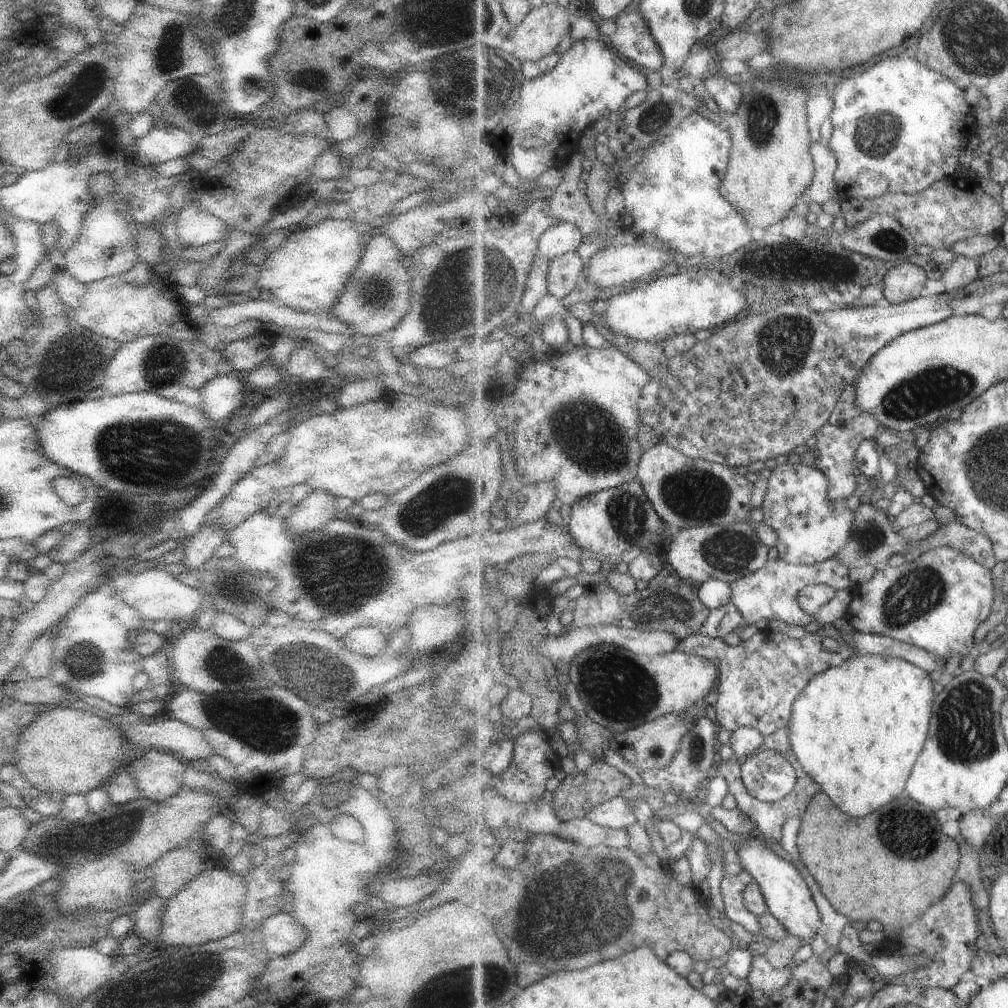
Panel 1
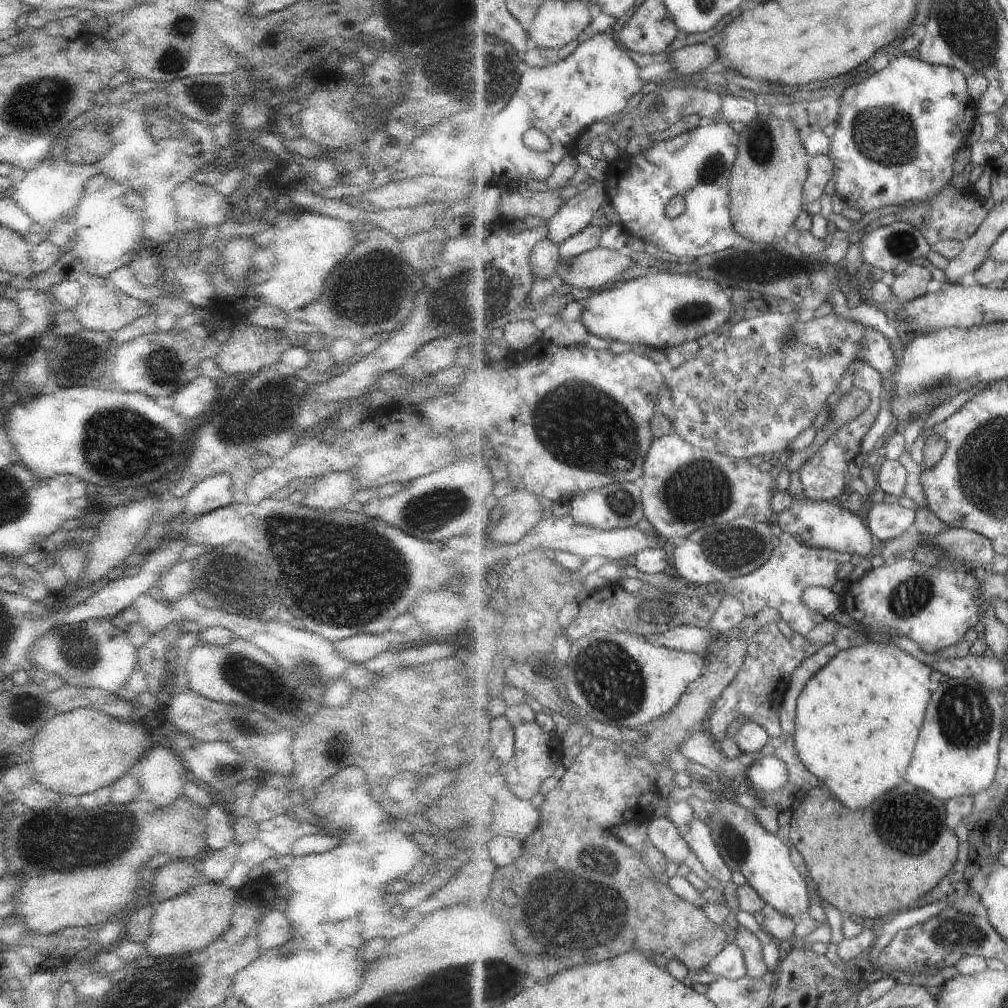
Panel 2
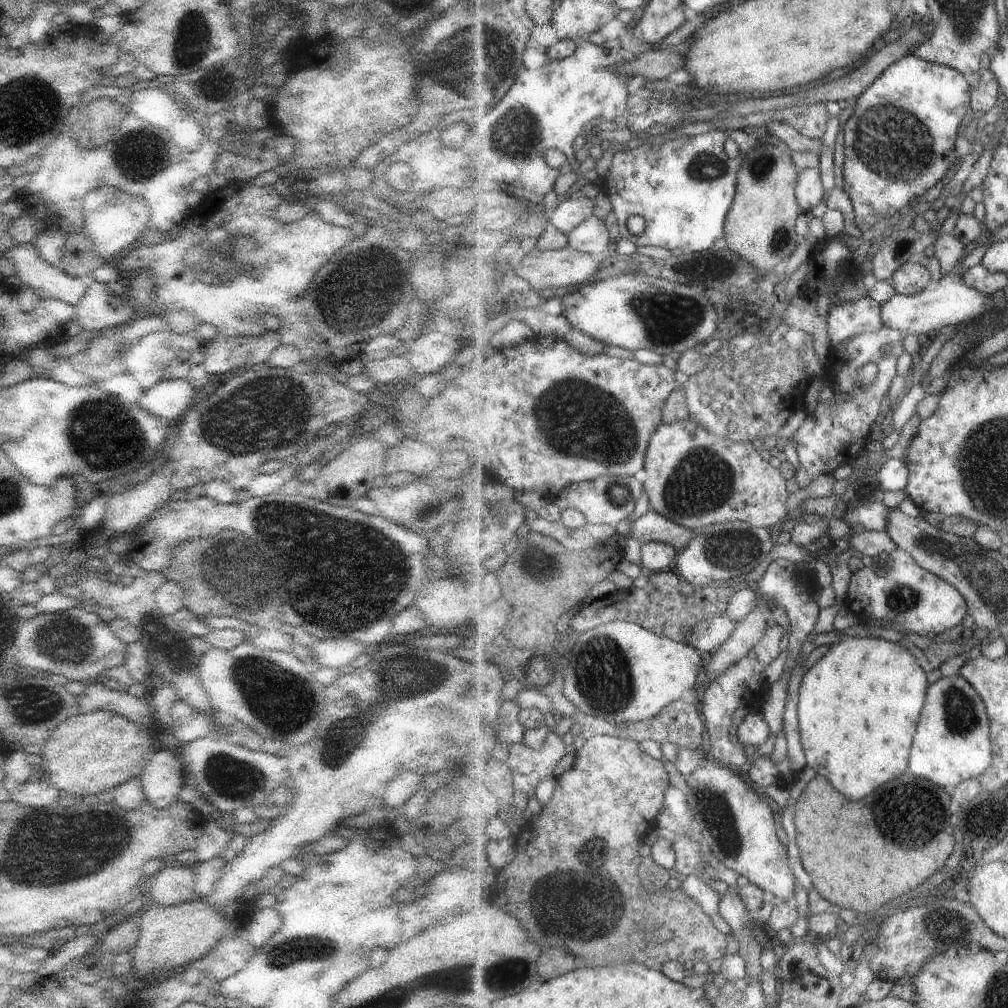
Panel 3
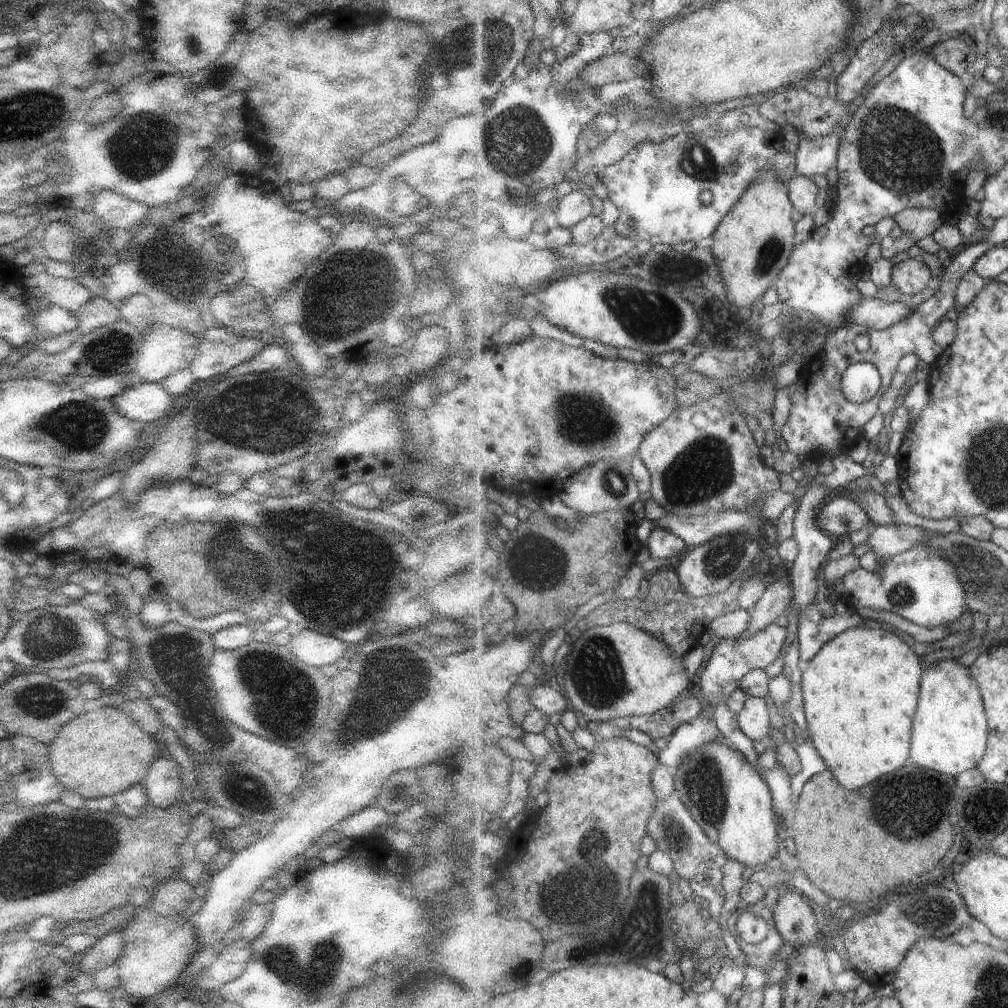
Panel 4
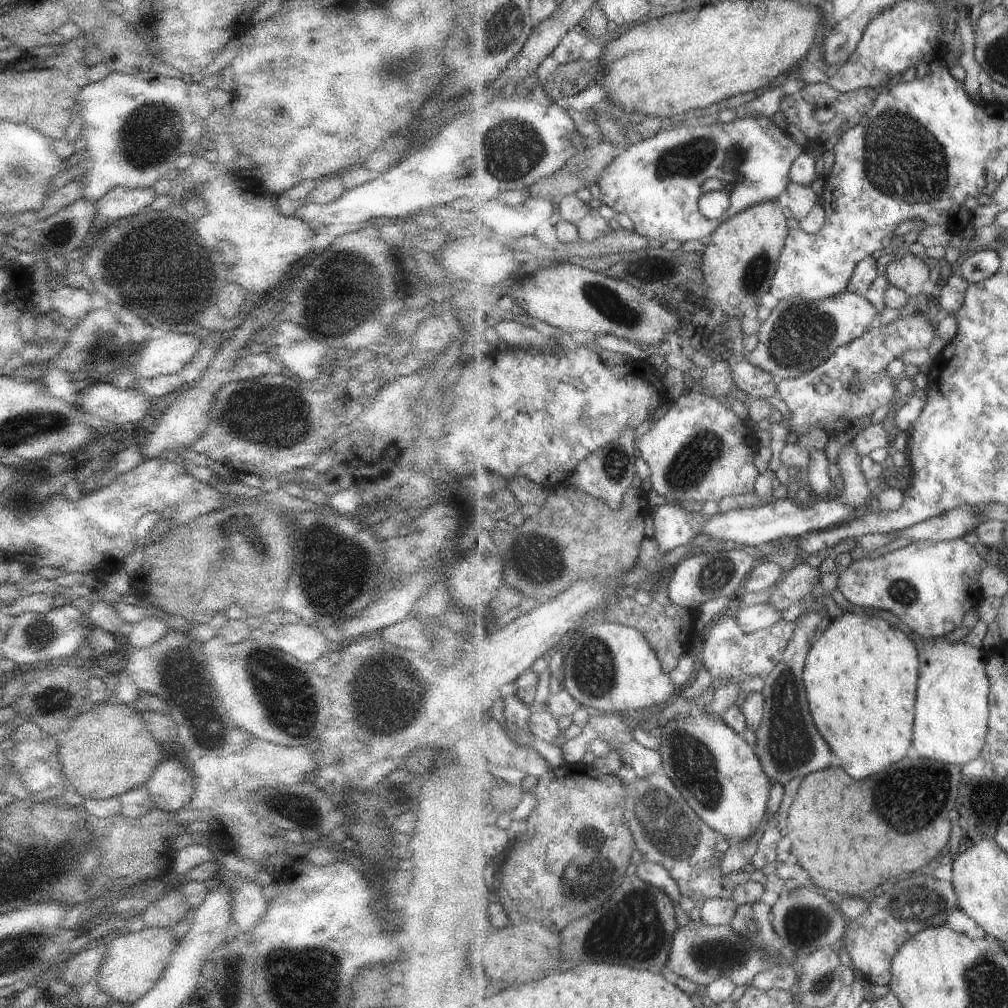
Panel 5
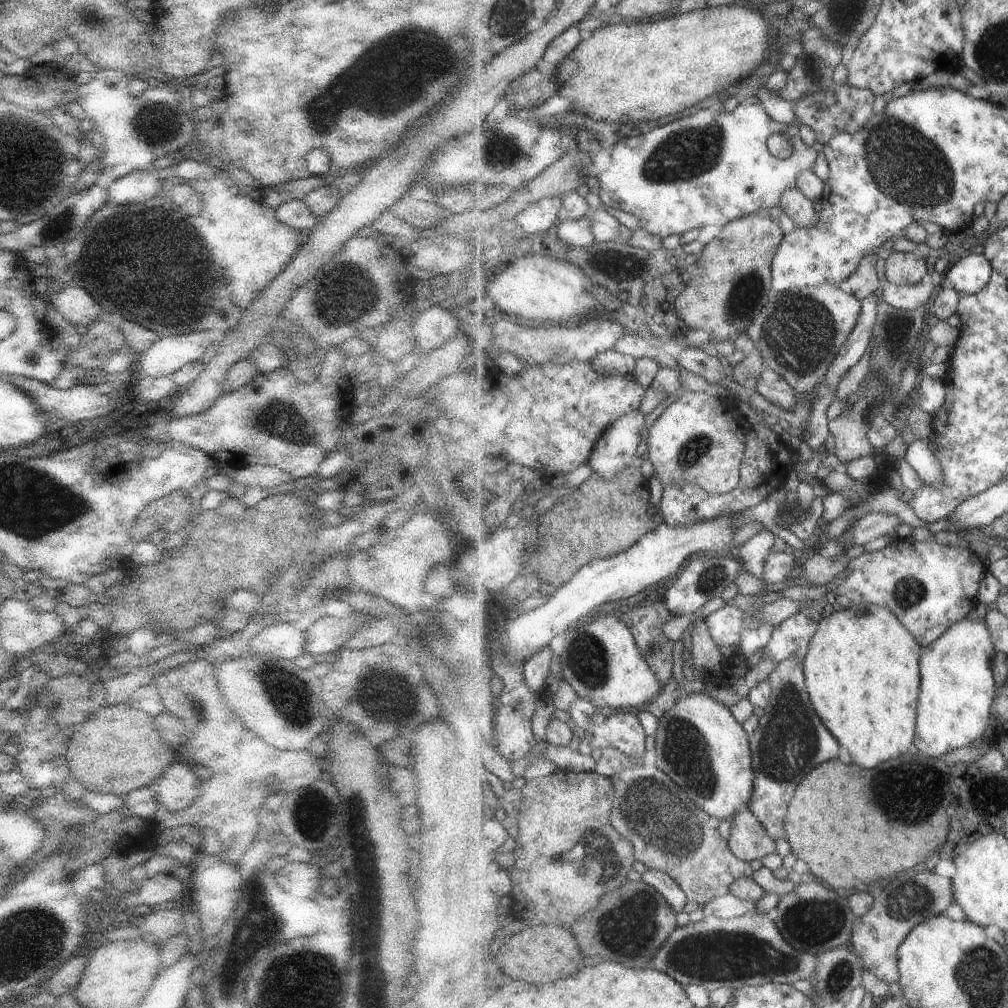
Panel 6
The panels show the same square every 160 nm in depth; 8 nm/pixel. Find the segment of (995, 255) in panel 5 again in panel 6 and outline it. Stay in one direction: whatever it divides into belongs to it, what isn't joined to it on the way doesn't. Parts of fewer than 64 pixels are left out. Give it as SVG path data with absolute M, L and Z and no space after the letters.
M972 251L946 272L946 278L949 286L961 294L974 295L990 284L993 273L991 261L985 254Z

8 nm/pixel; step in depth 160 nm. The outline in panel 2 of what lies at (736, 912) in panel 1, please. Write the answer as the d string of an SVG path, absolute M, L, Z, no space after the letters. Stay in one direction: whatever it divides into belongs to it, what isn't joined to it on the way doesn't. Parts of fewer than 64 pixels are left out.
M694 812L683 838L708 873L724 885L731 881L733 871L722 859L719 847L714 843L710 826L707 822L699 820Z

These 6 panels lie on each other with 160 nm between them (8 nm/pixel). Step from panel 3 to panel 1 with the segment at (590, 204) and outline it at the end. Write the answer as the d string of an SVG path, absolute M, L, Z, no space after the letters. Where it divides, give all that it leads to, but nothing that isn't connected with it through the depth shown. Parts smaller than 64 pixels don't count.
M559 221L547 230L538 241L537 250L541 256L545 256L552 262L557 256L563 256L567 252L575 252L581 246L581 238L584 235L573 222Z

